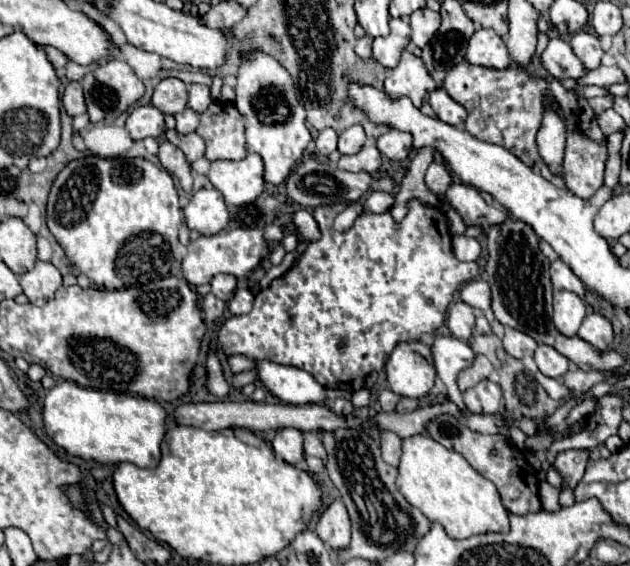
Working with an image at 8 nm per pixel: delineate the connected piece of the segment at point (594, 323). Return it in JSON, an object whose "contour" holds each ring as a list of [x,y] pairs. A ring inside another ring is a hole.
{"contour":[[[589,313],[585,321],[581,323],[581,329],[577,333],[581,339],[591,343],[595,349],[605,351],[609,349],[613,341],[613,325],[611,321],[601,313]]]}

